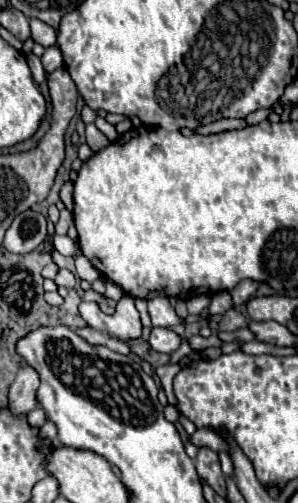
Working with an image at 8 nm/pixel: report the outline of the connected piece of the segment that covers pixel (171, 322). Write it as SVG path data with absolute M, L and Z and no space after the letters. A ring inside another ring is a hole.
M167 296L151 298L151 300L147 300L147 306L149 306L149 316L151 316L153 326L171 328L181 322L181 318L175 314L175 308Z

